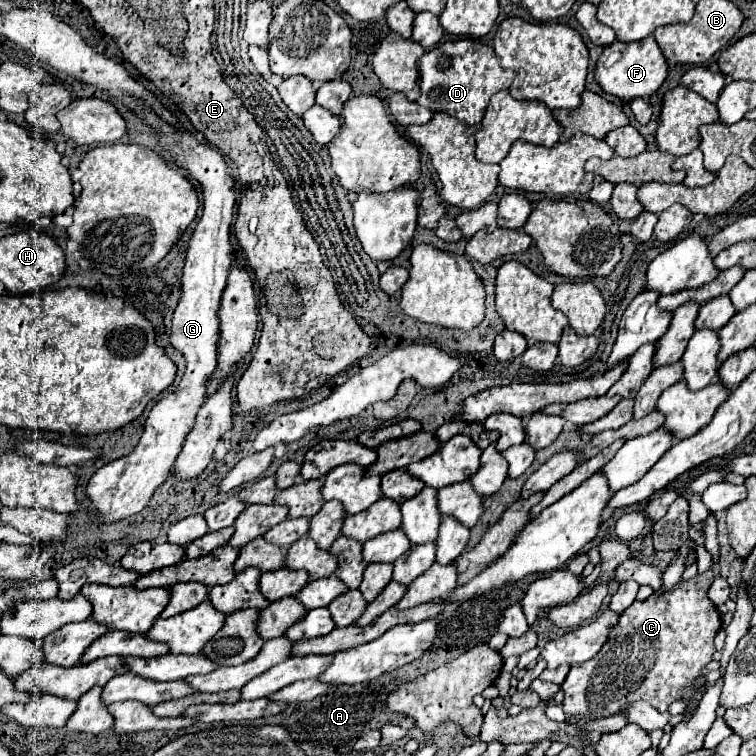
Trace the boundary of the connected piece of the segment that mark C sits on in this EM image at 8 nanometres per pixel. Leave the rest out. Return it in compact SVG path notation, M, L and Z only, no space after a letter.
M710 513L704 519L704 547L706 551L712 555L712 567L704 573L696 573L692 579L682 579L674 589L670 591L658 591L656 595L650 595L646 601L634 601L634 605L630 605L622 615L618 625L612 629L606 645L602 645L600 653L596 657L592 657L590 661L582 663L582 665L574 665L566 677L566 681L562 683L562 691L566 695L562 707L566 717L578 715L584 719L602 719L602 717L610 717L614 713L618 713L618 709L630 701L648 701L654 709L658 711L666 711L668 705L672 701L684 699L688 703L686 711L684 711L684 721L688 721L698 703L694 699L696 691L704 691L704 685L694 687L694 681L698 677L702 677L704 667L712 661L712 653L714 649L714 637L722 625L720 613L716 611L714 603L708 599L708 587L712 585L714 579L714 565L718 561L718 539L716 539L716 517Z

